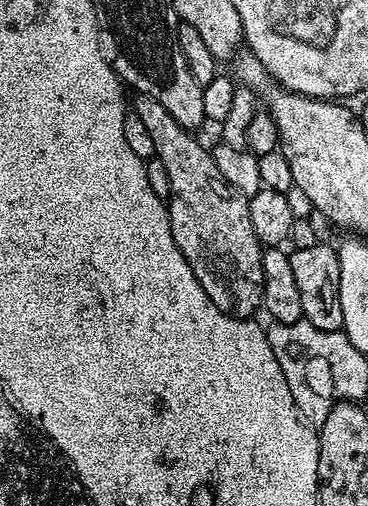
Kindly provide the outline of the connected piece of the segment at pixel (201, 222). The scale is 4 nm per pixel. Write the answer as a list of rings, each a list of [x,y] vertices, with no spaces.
[[[140,95],[135,98],[134,111],[142,123],[150,130],[150,139],[154,139],[155,160],[166,167],[166,175],[170,175],[171,197],[167,198],[168,218],[170,219],[170,231],[174,235],[174,243],[178,243],[178,251],[190,263],[198,283],[202,283],[202,291],[210,295],[214,307],[231,317],[251,318],[255,309],[259,310],[262,305],[262,255],[264,249],[261,246],[258,235],[254,235],[254,223],[250,223],[250,207],[248,198],[242,196],[214,167],[214,159],[211,152],[200,141],[195,141],[193,134],[184,129],[154,99]]]

